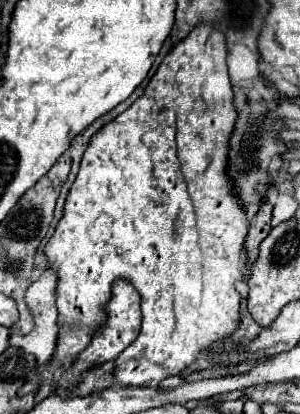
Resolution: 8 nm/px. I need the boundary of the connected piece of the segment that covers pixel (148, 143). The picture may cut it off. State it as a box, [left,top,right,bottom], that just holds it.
[19,25,247,395]

